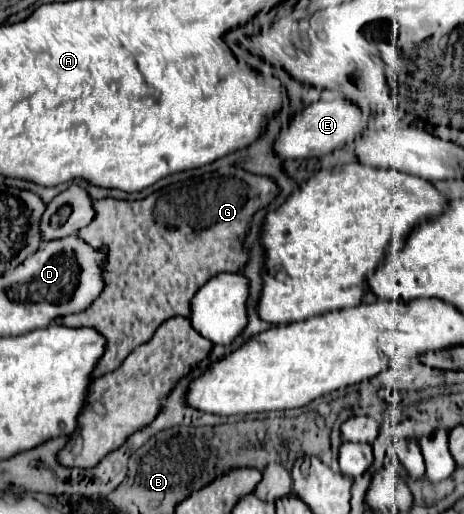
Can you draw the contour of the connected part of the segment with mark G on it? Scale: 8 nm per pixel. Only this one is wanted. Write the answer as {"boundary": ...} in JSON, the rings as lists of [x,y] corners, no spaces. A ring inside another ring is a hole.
{"boundary":[[[217,160],[211,168],[207,166],[203,176],[171,184],[145,200],[97,200],[95,220],[79,230],[79,234],[93,246],[101,246],[101,242],[109,246],[109,262],[105,266],[107,284],[103,294],[85,312],[57,320],[57,324],[63,326],[93,326],[107,336],[105,354],[93,376],[117,370],[165,320],[189,316],[193,294],[197,294],[215,272],[243,270],[249,262],[249,250],[243,238],[249,234],[251,218],[277,196],[279,186],[273,178],[251,174],[237,166],[225,166],[223,160]],[[177,224],[181,226],[173,228]]]}

